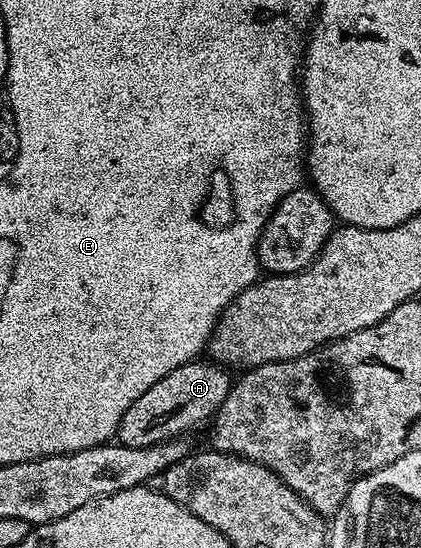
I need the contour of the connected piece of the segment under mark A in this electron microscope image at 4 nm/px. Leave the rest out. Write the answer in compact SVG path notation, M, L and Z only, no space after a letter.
M194 361L179 365L179 369L171 369L167 377L155 381L127 413L117 426L116 442L125 447L146 447L162 443L168 439L184 436L185 431L197 427L201 422L212 420L217 410L223 405L231 386L230 372L220 363L212 361Z

